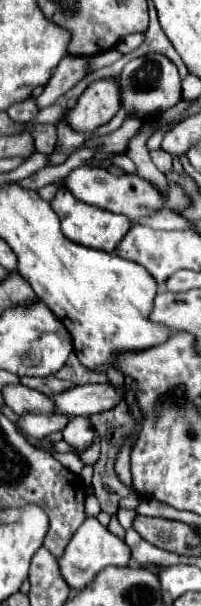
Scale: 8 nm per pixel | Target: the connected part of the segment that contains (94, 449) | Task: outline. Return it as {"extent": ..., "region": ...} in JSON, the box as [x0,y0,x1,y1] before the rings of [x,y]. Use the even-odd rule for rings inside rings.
{"extent":[80,439,100,465],"region":[[[98,439],[94,440],[92,446],[85,451],[82,455],[80,455],[80,459],[86,465],[94,465],[100,456],[100,441]]]}

